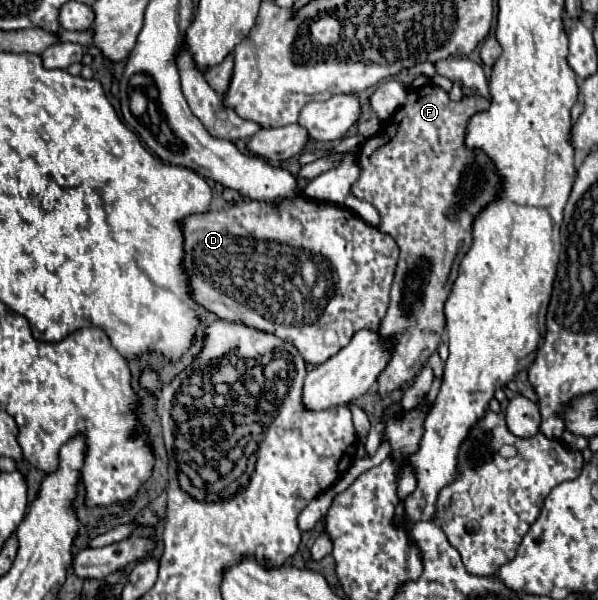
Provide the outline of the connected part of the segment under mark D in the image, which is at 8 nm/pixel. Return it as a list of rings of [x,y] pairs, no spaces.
[[[295,198],[295,200],[283,200],[277,206],[257,202],[257,200],[243,200],[241,204],[233,204],[225,210],[209,210],[205,214],[193,214],[183,220],[183,232],[185,232],[185,258],[183,258],[183,268],[187,270],[189,276],[189,286],[195,296],[195,300],[209,312],[217,314],[223,320],[229,322],[241,322],[245,326],[253,326],[255,330],[261,332],[271,332],[277,338],[293,344],[299,354],[305,358],[307,364],[319,366],[331,356],[335,356],[343,346],[347,346],[357,330],[373,330],[377,332],[381,318],[387,312],[389,306],[389,288],[393,282],[397,258],[399,258],[399,248],[389,238],[389,234],[383,234],[379,228],[365,224],[357,214],[353,214],[347,208],[339,208],[335,204],[327,202],[315,202],[307,198]]]

